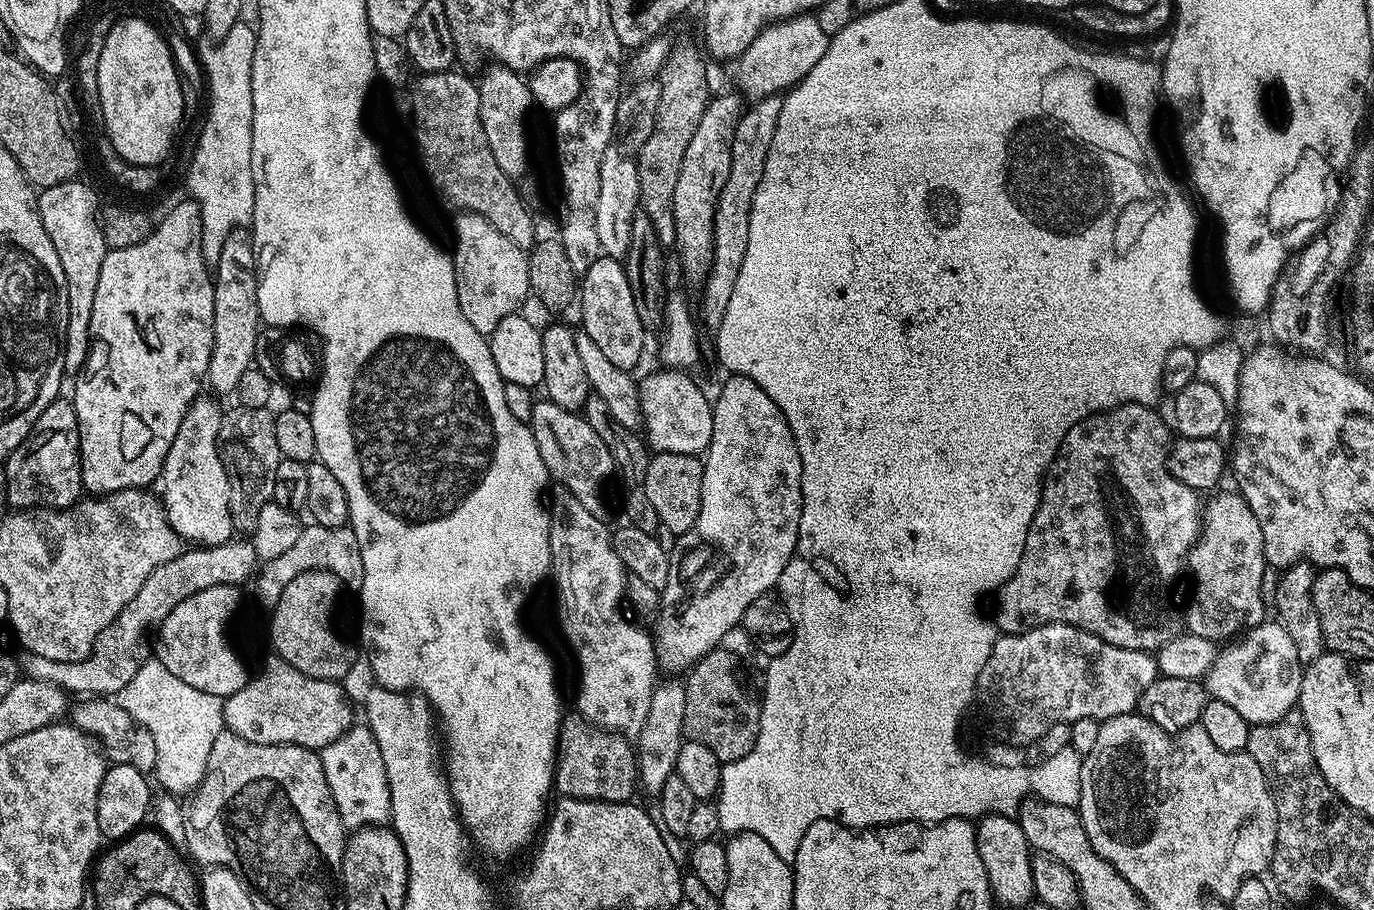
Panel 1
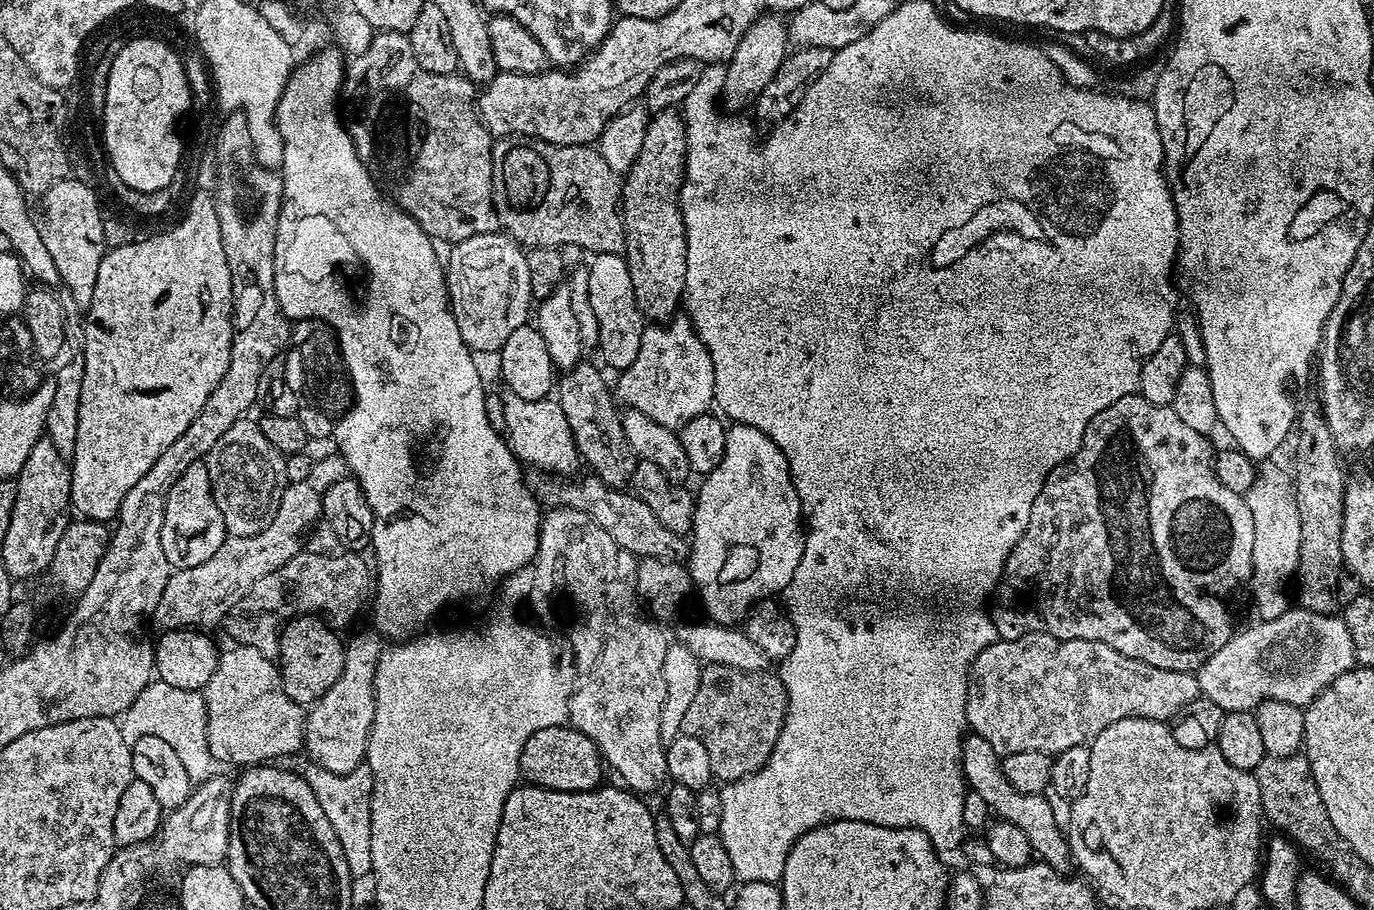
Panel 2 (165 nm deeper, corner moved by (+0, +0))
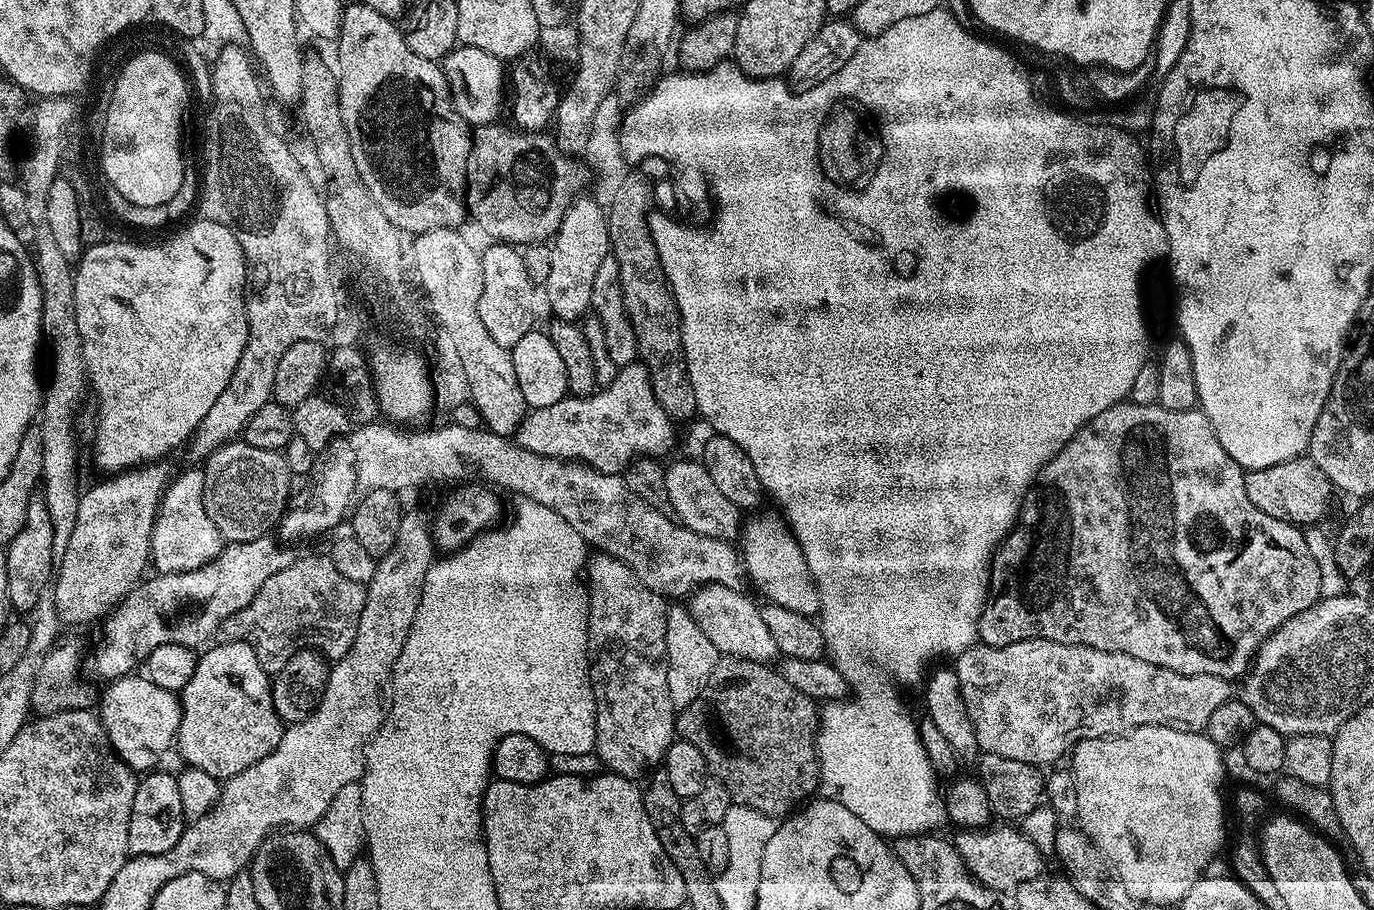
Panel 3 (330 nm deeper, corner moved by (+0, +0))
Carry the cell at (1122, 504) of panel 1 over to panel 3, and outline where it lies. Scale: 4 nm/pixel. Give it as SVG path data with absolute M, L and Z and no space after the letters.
M1131 402L1115 404L1110 410L1102 410L1098 418L1091 420L1044 469L1036 479L1020 507L1020 519L1000 547L992 555L992 571L988 573L988 599L980 615L979 643L990 646L1006 646L1010 642L1046 638L1063 644L1081 644L1094 650L1110 650L1118 654L1130 654L1130 658L1142 658L1154 666L1174 670L1178 674L1214 674L1229 682L1248 672L1260 643L1274 630L1278 630L1290 618L1310 610L1322 599L1320 590L1320 566L1310 554L1304 532L1297 525L1287 524L1278 518L1270 518L1246 495L1245 469L1234 462L1222 450L1210 418L1199 407L1190 410L1166 410L1160 404L1138 405Z

